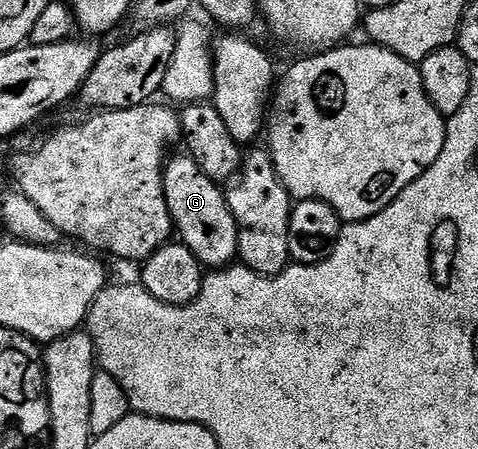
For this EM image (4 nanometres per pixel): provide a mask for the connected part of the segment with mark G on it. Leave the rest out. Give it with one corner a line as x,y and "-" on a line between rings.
181,153
169,160
162,173
164,197
180,241
206,269
225,269
238,259
238,226
226,200
226,191
196,165
189,154

